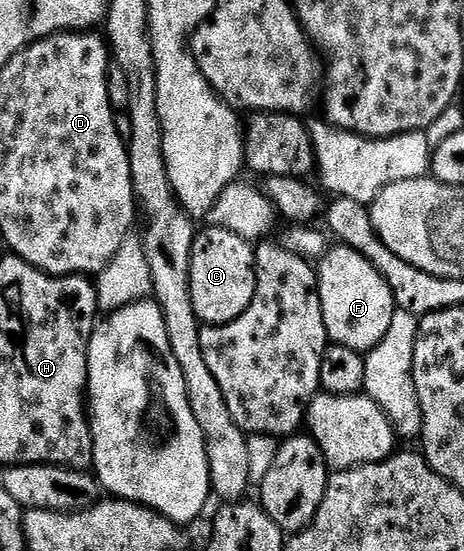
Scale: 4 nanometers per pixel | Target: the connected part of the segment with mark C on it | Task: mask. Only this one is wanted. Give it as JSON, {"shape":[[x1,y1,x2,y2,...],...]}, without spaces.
{"shape":[[205,225,192,242,190,256,190,296,194,300,194,312,201,323,224,326,232,322,254,300,256,262,253,243,235,235,226,228]]}

